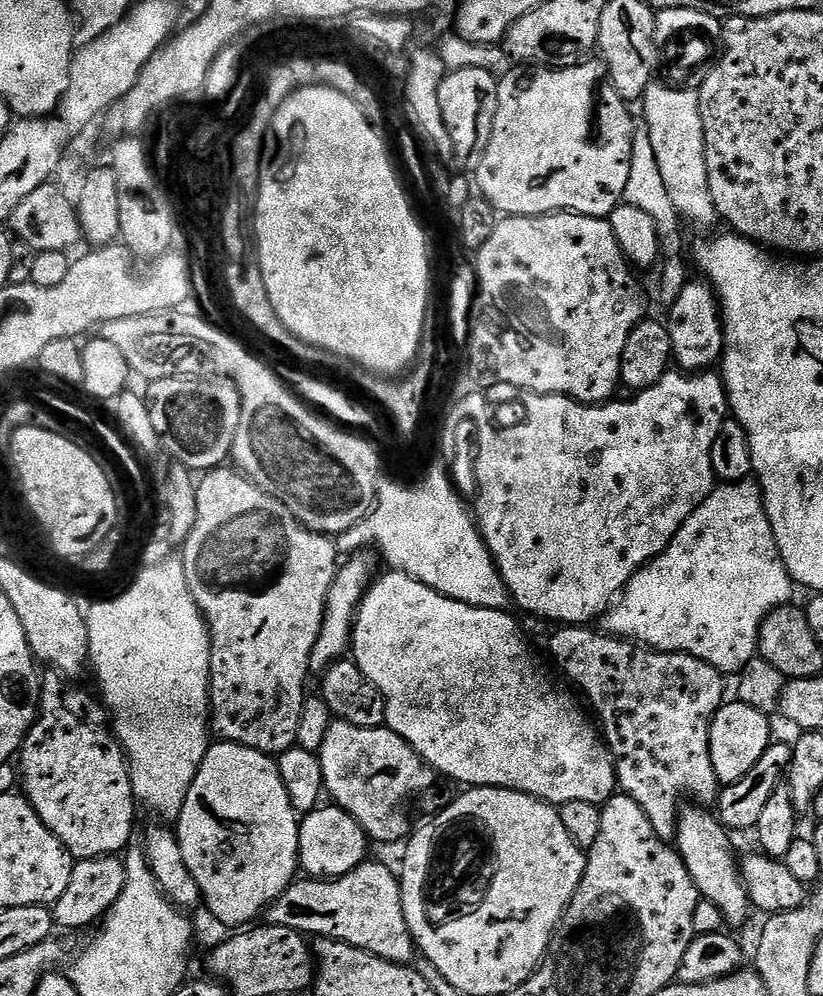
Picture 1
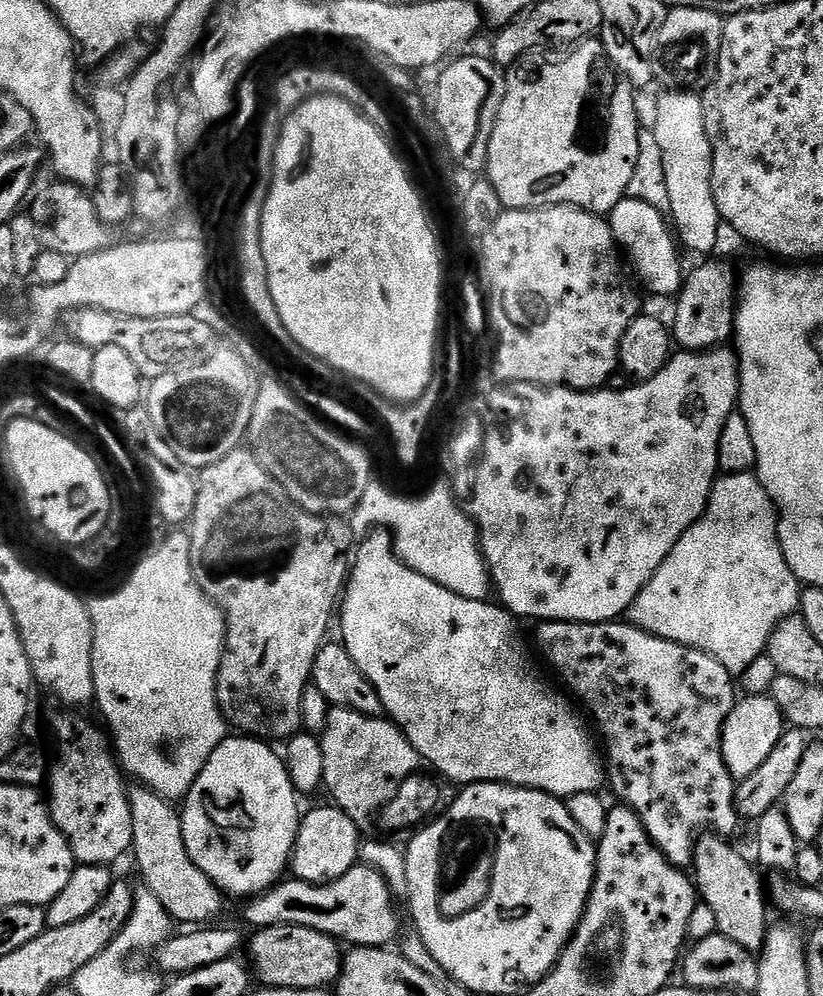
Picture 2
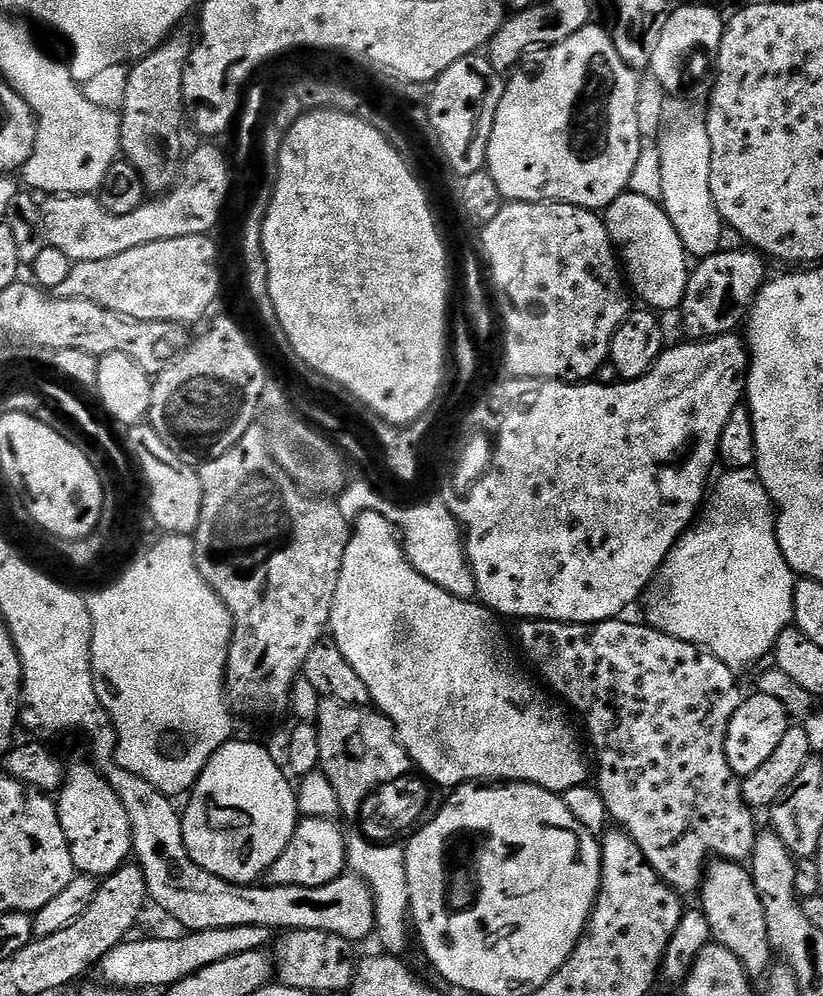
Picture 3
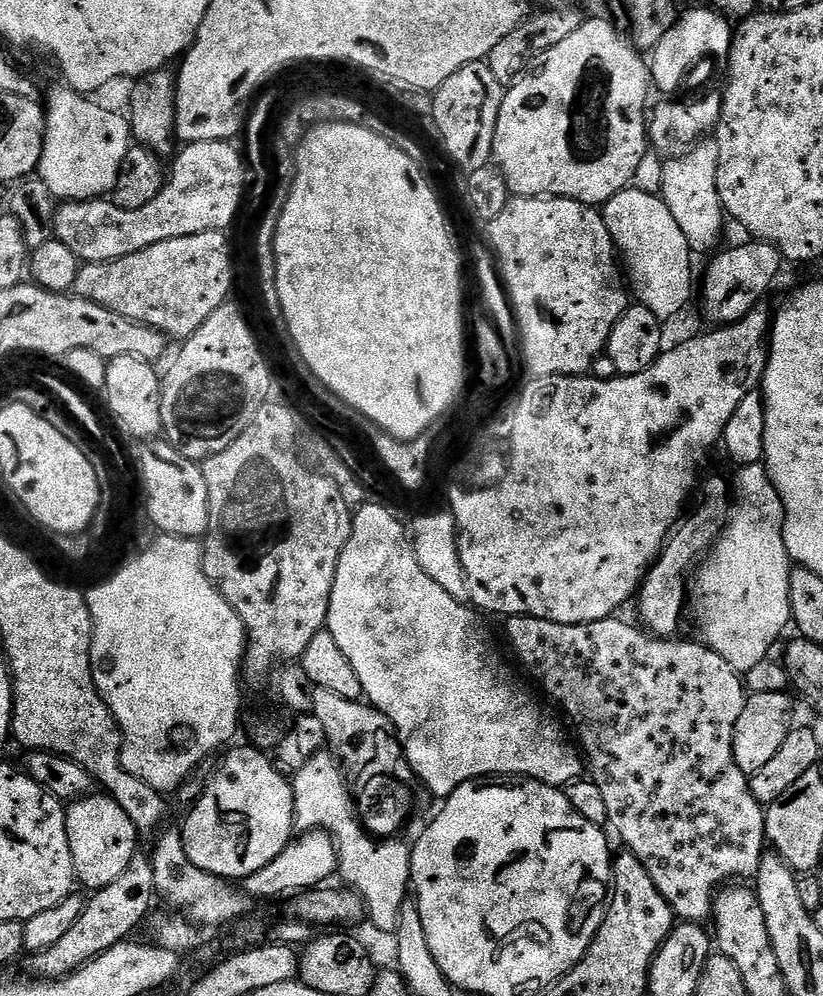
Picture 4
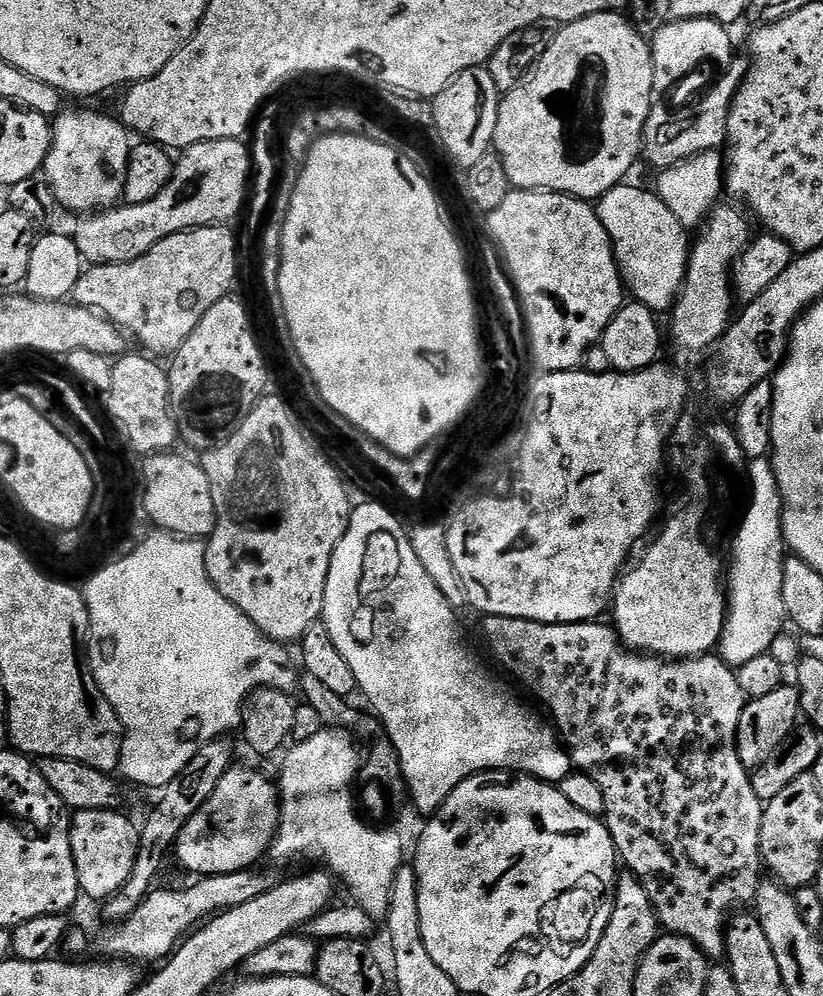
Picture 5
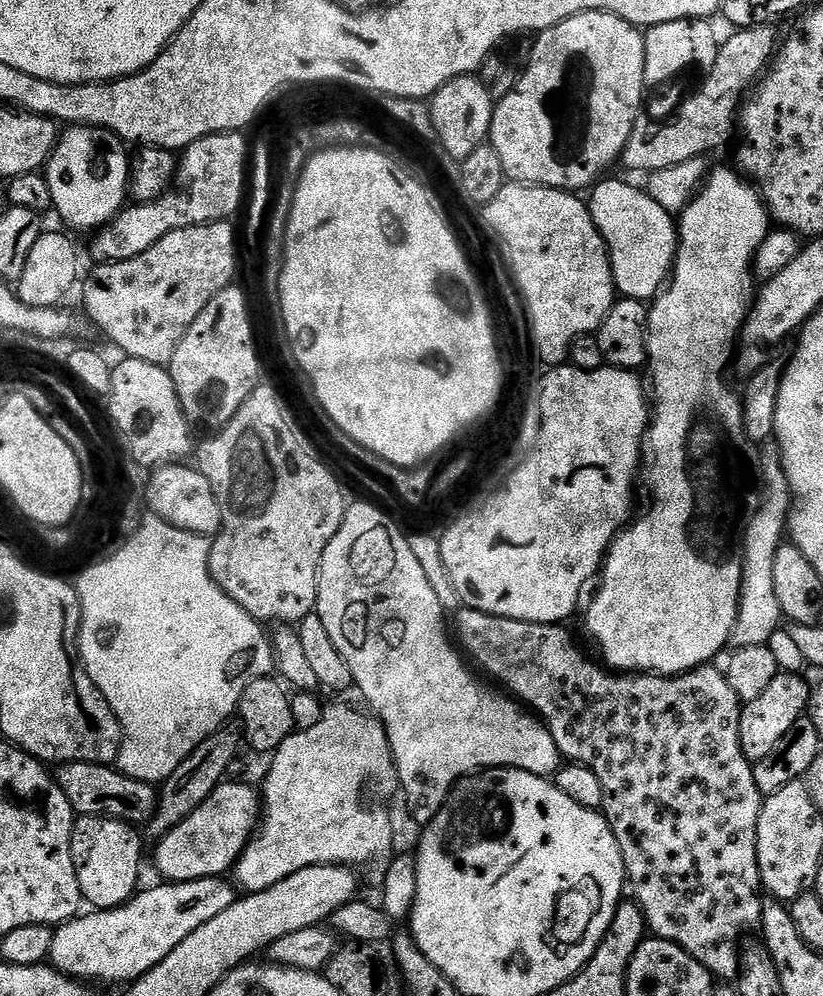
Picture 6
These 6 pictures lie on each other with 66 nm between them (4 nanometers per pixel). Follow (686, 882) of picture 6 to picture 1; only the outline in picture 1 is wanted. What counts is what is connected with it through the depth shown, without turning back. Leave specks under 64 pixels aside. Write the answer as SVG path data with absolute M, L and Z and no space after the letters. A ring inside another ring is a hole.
M560 626L555 630L552 636L552 656L556 659L556 664L588 695L587 703L592 703L591 711L598 717L599 723L602 725L602 736L608 746L608 751L612 753L613 760L616 761L616 782L619 791L623 795L634 798L640 806L642 806L647 817L650 818L658 835L664 840L671 841L676 835L676 823L682 815L682 807L680 803L689 796L692 802L700 806L712 806L720 799L722 785L714 772L714 762L710 760L710 732L712 723L718 714L720 707L726 703L724 696L724 680L725 673L718 671L714 666L710 666L706 662L702 662L698 658L694 658L685 652L657 652L655 648L647 647L639 642L633 642L631 639L614 636L607 631L595 632L592 626Z

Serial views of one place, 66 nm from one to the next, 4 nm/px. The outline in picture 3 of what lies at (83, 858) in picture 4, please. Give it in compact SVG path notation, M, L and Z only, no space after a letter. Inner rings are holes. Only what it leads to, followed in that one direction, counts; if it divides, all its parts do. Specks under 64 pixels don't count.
M91 763L67 769L55 805L77 873L103 878L124 867L133 855L130 818L126 818L126 806L122 806L118 794Z

